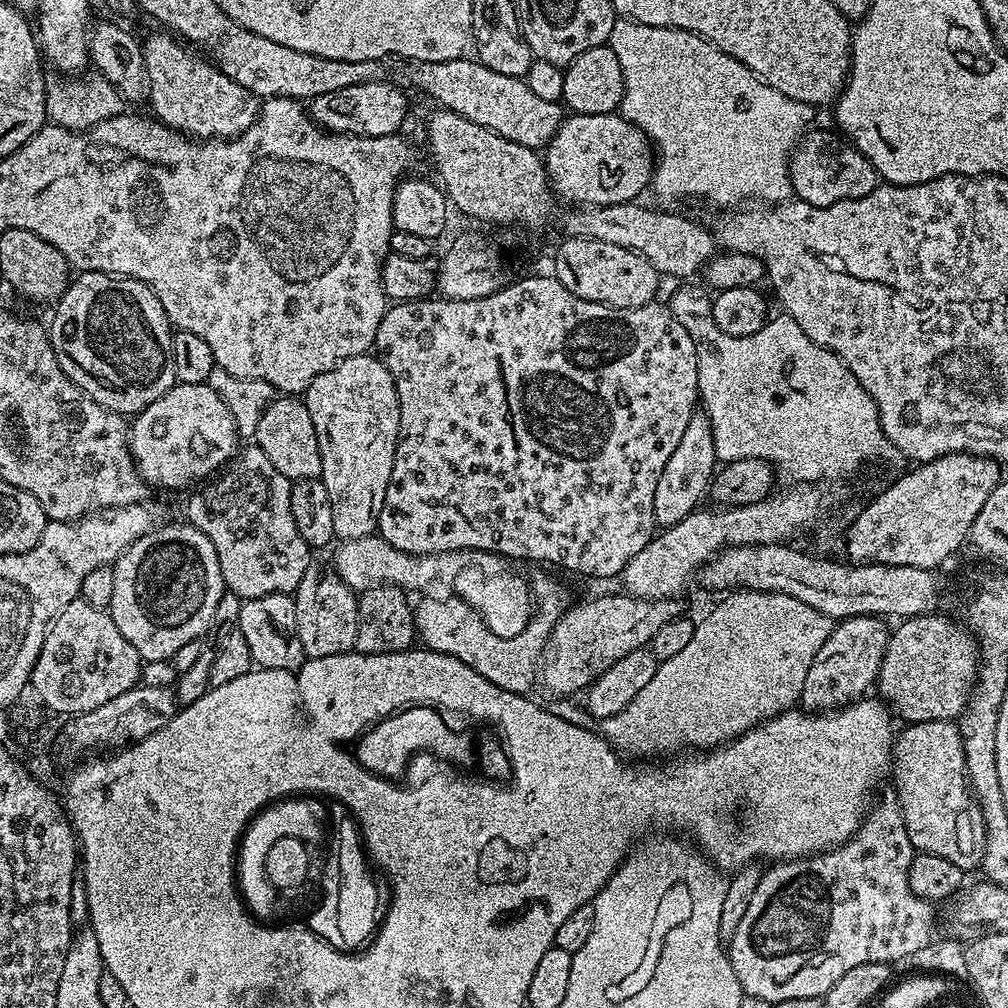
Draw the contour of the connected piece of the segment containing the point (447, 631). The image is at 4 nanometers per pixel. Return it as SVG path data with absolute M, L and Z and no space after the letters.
M540 572L536 577L531 577L530 591L534 597L534 611L527 621L529 624L525 623L515 636L502 638L494 634L494 630L488 628L484 617L471 604L455 598L456 600L424 600L420 605L415 605L417 637L422 641L423 647L450 654L458 658L458 662L466 662L470 670L482 674L482 678L494 682L494 686L502 686L502 690L531 693L532 683L535 685L538 680L538 665L546 642L552 628L570 606L570 599L568 600L567 590L548 572Z

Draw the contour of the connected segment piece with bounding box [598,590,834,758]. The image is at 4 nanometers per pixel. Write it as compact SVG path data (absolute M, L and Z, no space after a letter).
M736 590L721 600L704 621L697 623L694 638L679 654L657 663L654 678L626 710L599 721L599 731L617 752L628 758L652 758L655 752L668 752L683 744L688 750L711 750L789 711L799 701L810 662L832 633L831 617L806 606L806 602L798 602L798 598L777 592Z

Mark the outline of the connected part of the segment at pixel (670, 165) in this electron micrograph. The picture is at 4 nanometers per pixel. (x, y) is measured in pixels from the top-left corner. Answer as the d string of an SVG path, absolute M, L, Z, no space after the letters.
M620 18L617 19L614 30L610 34L608 44L614 50L624 75L624 97L620 99L619 115L626 117L632 124L637 124L647 134L652 142L655 155L658 157L650 185L653 193L656 191L664 200L688 200L693 196L696 200L709 200L710 203L724 208L723 210L743 205L745 202L784 202L793 195L792 169L790 167L792 153L796 151L800 141L813 127L813 105L803 104L778 90L774 90L774 86L770 86L765 80L761 80L760 77L753 74L745 64L738 63L733 56L726 54L721 48L715 48L711 40L704 40L695 32L685 32L683 28L646 26L636 20Z

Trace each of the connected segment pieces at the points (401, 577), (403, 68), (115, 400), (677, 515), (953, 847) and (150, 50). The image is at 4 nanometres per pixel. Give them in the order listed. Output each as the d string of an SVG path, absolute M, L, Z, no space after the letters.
M376 534L343 541L339 547L336 560L334 559L336 575L357 594L365 592L367 588L373 588L375 584L399 584L405 590L420 588L431 582L432 571L438 563L435 556L412 556L408 552L398 550Z
M475 58L447 60L437 64L404 60L397 64L400 65L393 70L391 79L398 82L399 87L429 92L440 103L437 105L441 109L462 114L462 118L470 118L470 122L478 122L478 126L486 126L486 130L494 130L494 134L502 134L502 138L518 142L518 146L547 149L561 122L566 119L565 109L557 102L538 98L530 91L527 79L498 74Z
M80 272L77 277L77 280L75 277L69 283L64 295L54 304L56 313L52 316L52 328L50 324L50 339L54 346L54 354L58 358L58 366L62 366L62 370L66 374L66 378L70 378L70 382L78 385L91 400L98 402L103 408L121 414L138 413L146 406L150 406L150 402L162 398L162 394L166 394L166 390L170 390L178 383L176 371L174 370L174 354L172 353L173 325L169 321L166 310L162 310L162 302L158 302L155 294L141 280L129 280L122 276L112 276L108 272Z
M697 410L692 415L690 426L686 426L686 434L682 434L682 442L678 442L678 450L670 454L670 462L666 462L666 470L662 470L662 478L658 478L658 486L654 490L657 525L677 524L682 522L682 518L697 511L701 507L700 499L709 495L717 468L711 418L707 411Z
M935 720L921 724L908 724L899 729L894 741L894 759L891 779L896 779L894 791L900 799L902 818L906 818L906 830L917 853L925 856L946 858L954 866L965 870L979 869L982 854L986 850L986 832L982 810L968 782L968 767L964 757L964 739L959 723L950 720Z
M164 30L148 41L145 39L142 47L148 79L148 100L156 111L153 112L155 119L160 123L200 138L239 136L251 124L255 124L260 115L261 97L234 82L234 78L216 67L211 59L197 54L187 43Z

